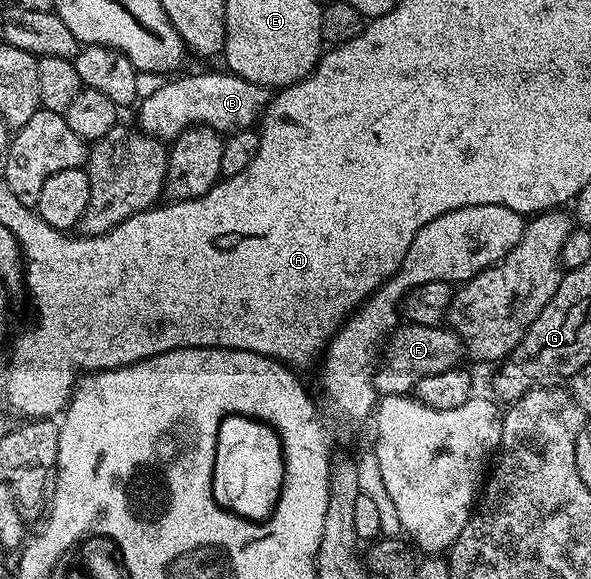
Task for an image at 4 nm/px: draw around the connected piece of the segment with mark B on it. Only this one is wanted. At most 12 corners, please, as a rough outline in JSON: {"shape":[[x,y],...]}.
{"shape":[[184,73],[138,103],[138,129],[252,129],[272,91],[233,73]]}

